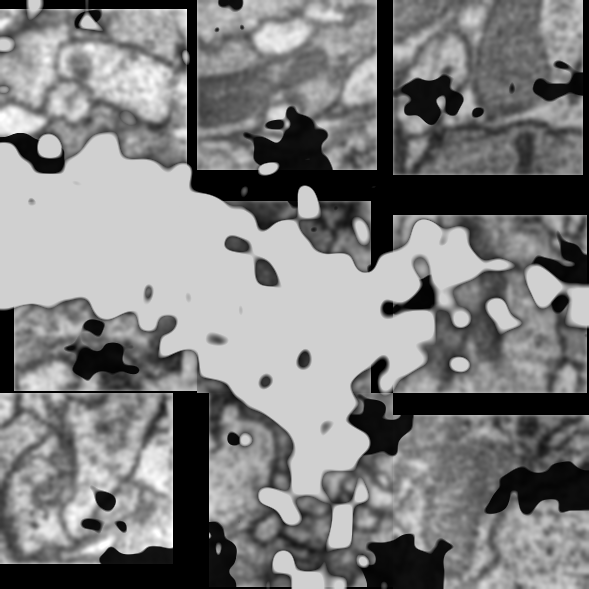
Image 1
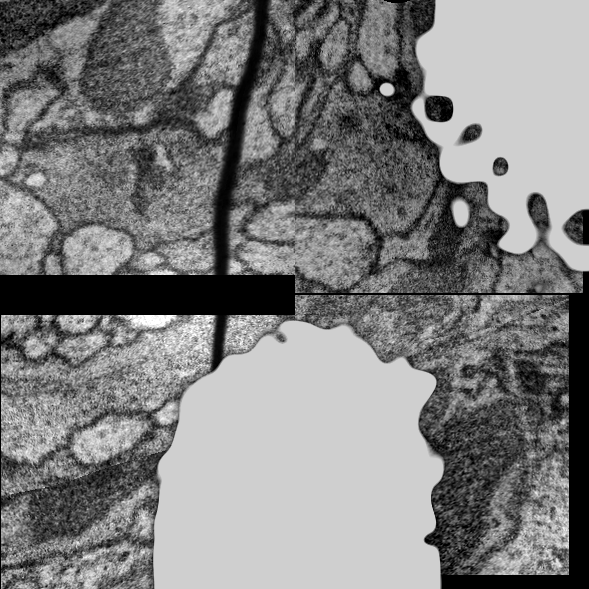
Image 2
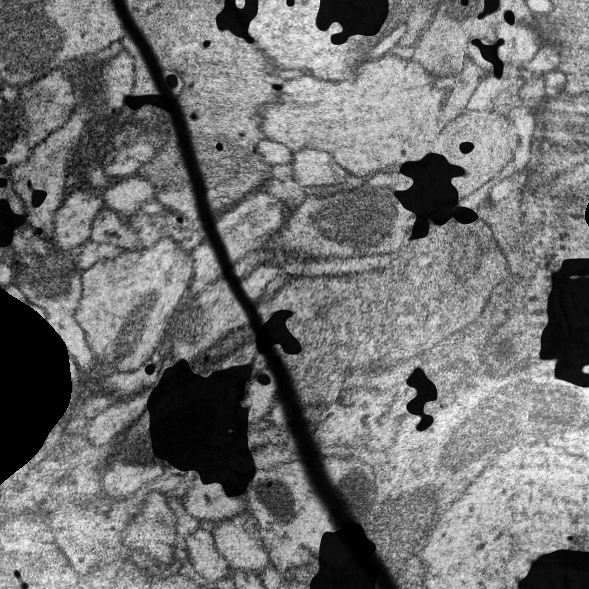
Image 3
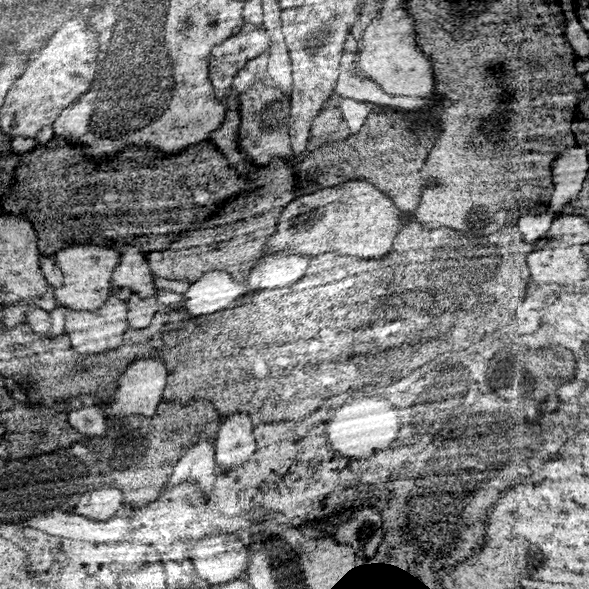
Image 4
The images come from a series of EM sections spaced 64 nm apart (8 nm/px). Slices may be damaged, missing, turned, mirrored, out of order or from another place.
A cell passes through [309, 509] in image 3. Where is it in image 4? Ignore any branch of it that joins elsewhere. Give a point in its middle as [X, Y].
[306, 588]

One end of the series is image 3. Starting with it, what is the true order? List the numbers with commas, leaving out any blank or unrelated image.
3, 4, 1, 2

